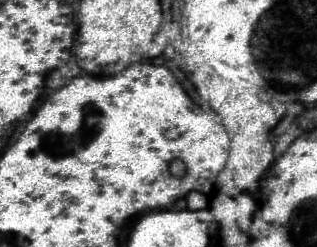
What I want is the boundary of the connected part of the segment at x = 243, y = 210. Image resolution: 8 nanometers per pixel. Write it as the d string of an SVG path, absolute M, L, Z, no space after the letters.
M244 191L236 197L236 215L238 215L238 225L242 229L248 229L248 223L250 223L250 217L252 217L252 211L254 211L254 197Z

